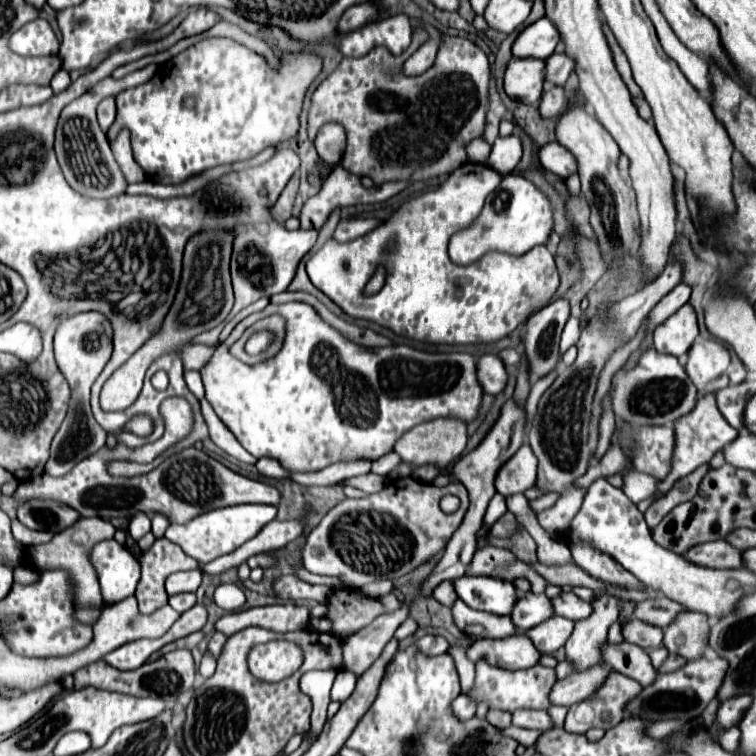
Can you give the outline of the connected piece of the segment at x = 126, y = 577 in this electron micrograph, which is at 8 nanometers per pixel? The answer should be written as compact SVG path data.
M114 539L102 541L92 549L92 561L100 579L104 599L124 599L134 595L141 577L138 559Z

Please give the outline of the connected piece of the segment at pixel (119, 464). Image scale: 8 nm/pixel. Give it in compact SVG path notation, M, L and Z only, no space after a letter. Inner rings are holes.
M110 461L108 473L110 475L140 475L140 473L148 473L148 465L140 465L132 461Z

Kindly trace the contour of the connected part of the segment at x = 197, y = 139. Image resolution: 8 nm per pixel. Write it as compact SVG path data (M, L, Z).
M208 37L160 67L158 75L162 85L152 85L152 81L148 81L118 93L118 115L114 125L108 129L108 139L114 141L120 129L128 129L134 159L144 169L146 179L162 185L176 185L206 169L246 161L270 145L280 145L296 137L304 95L320 71L322 59L318 55L284 53L274 69L262 55L232 39Z

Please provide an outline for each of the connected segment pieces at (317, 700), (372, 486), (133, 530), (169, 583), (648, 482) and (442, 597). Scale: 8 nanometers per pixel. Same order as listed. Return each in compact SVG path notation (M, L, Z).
M335 670L308 671L300 679L300 689L312 699L314 711L312 711L312 729L314 733L320 733L324 721L326 721L326 709L330 703L330 687L334 683Z
M368 473L368 475L358 475L358 477L352 477L352 479L346 479L342 485L350 485L350 487L362 489L366 493L378 493L378 491L382 491L384 483L386 483L384 477Z
M136 513L132 519L130 519L130 535L134 541L138 541L140 537L144 537L148 531L150 531L150 517L144 515L144 513Z
M198 569L182 571L182 573L174 573L166 579L166 591L168 591L168 595L196 591L200 587L200 583L202 583L202 573Z
M632 471L632 473L626 475L622 491L624 491L634 503L640 503L642 499L652 497L652 495L654 495L654 489L658 489L658 485L660 485L658 477L650 477L650 473Z
M442 581L442 585L438 585L438 589L434 589L434 597L446 605L446 607L452 607L454 601L458 599L458 595L454 593L454 583L452 581Z

